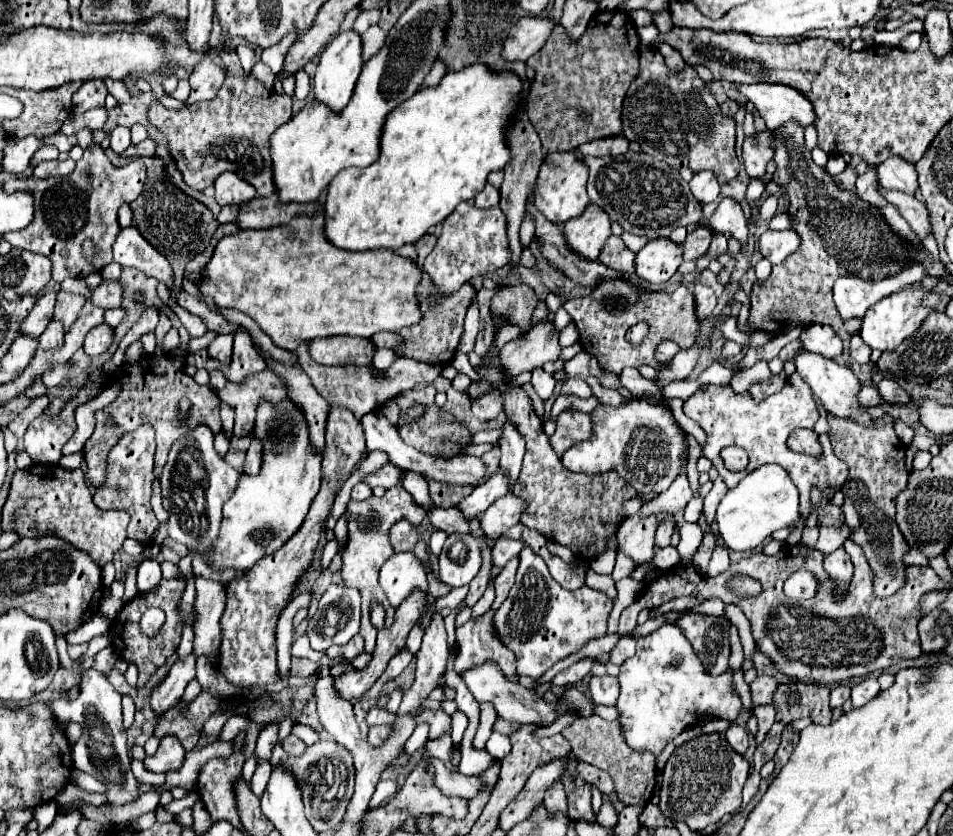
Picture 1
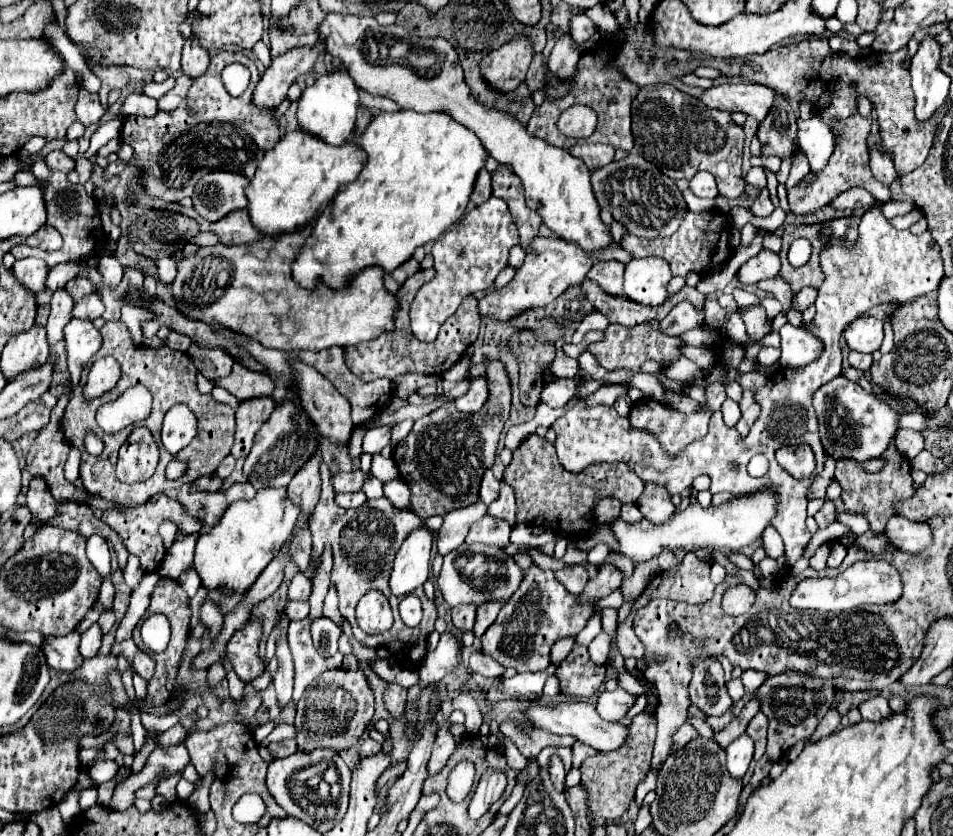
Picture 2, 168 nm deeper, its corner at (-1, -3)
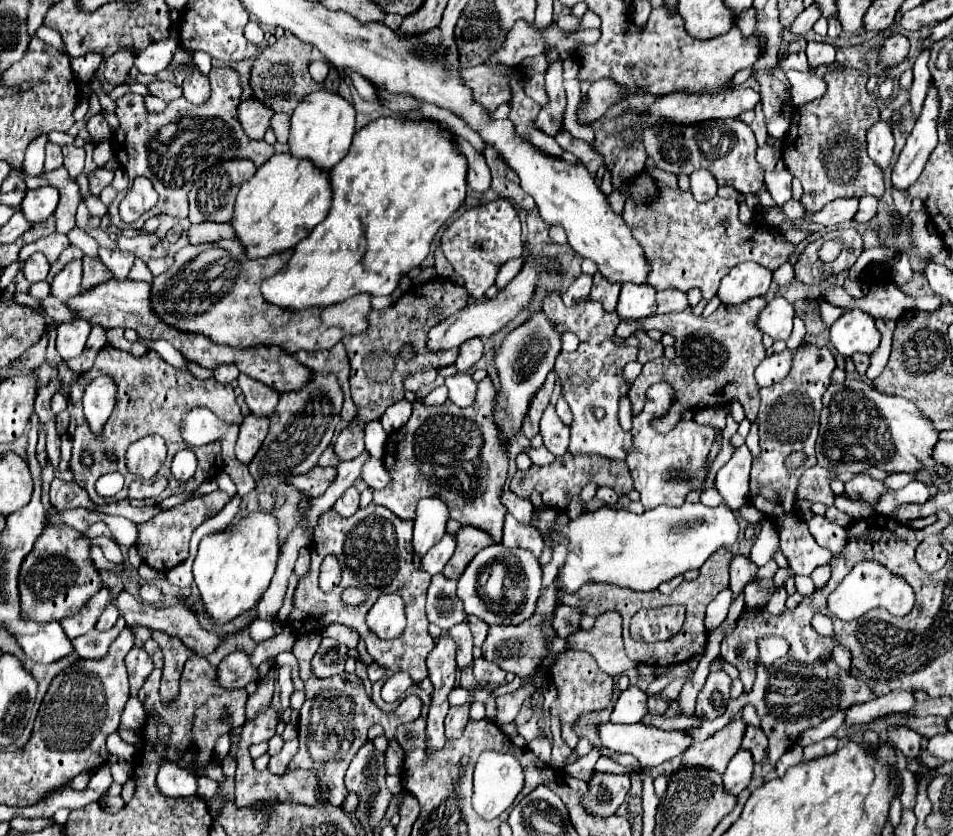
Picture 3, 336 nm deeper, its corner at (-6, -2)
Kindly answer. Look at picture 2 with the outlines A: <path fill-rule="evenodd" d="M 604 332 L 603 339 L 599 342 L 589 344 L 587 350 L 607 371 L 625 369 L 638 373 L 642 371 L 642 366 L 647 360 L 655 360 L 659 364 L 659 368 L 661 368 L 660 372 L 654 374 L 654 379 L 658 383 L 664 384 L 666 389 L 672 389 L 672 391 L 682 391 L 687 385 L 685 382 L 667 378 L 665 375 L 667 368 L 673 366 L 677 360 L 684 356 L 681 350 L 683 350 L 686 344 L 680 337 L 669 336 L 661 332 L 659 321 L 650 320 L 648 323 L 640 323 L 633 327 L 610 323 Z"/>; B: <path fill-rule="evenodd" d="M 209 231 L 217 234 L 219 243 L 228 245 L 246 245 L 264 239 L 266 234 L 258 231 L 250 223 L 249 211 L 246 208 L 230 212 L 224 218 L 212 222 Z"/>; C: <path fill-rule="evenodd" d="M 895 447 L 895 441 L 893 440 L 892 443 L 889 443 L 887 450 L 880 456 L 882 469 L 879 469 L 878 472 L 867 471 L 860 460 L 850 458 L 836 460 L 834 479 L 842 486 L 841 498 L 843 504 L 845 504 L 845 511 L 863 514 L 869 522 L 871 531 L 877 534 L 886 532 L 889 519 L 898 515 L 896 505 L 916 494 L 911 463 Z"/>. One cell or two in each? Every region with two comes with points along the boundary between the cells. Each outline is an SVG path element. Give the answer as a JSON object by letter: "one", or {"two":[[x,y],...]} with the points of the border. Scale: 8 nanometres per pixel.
{"A":"one","B":"one","C":"one"}

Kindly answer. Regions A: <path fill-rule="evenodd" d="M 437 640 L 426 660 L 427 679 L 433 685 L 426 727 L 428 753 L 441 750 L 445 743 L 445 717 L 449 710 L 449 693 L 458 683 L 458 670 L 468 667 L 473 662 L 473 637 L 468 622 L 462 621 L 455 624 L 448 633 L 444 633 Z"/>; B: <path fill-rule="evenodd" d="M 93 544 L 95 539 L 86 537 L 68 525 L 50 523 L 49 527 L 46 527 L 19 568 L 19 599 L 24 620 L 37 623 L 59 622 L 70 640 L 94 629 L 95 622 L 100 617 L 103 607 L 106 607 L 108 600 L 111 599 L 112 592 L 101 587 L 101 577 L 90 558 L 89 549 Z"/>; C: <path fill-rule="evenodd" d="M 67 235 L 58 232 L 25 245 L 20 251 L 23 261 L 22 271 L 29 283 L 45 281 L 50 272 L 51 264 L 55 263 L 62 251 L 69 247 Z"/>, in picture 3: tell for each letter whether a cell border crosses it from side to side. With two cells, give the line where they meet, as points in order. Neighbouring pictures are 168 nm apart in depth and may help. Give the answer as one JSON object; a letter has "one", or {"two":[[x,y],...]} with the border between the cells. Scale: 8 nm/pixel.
{"A":{"two":[[449,633],[449,637],[456,646],[454,660],[457,670]]},"B":{"two":[[101,588],[76,612],[64,617],[59,622]]},"C":{"two":[[23,262],[32,254],[41,253],[50,264]]}}

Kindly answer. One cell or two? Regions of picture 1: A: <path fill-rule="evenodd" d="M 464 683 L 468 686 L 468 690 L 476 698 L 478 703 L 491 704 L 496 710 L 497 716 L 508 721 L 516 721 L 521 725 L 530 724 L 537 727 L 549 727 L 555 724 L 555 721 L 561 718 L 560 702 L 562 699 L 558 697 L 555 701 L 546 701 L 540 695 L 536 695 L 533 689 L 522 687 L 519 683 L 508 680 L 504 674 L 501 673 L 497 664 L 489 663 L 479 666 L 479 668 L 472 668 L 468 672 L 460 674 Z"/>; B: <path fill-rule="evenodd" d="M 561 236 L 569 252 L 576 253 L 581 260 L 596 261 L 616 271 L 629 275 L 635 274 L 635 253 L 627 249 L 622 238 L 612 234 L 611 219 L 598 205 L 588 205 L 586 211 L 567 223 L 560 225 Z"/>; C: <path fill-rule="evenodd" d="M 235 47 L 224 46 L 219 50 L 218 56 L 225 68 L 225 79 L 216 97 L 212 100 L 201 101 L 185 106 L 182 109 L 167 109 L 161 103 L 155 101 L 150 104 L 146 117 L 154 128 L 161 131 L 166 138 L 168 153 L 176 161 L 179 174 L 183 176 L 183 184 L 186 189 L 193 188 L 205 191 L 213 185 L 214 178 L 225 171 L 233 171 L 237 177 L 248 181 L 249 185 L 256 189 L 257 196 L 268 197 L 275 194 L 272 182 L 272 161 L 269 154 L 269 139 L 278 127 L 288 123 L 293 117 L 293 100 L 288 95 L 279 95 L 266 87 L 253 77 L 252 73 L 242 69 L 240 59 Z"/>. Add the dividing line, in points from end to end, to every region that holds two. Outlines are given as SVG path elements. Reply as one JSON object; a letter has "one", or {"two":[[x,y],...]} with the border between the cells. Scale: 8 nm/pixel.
{"A":"one","B":{"two":[[613,234],[601,246],[597,256],[598,259]]},"C":"one"}

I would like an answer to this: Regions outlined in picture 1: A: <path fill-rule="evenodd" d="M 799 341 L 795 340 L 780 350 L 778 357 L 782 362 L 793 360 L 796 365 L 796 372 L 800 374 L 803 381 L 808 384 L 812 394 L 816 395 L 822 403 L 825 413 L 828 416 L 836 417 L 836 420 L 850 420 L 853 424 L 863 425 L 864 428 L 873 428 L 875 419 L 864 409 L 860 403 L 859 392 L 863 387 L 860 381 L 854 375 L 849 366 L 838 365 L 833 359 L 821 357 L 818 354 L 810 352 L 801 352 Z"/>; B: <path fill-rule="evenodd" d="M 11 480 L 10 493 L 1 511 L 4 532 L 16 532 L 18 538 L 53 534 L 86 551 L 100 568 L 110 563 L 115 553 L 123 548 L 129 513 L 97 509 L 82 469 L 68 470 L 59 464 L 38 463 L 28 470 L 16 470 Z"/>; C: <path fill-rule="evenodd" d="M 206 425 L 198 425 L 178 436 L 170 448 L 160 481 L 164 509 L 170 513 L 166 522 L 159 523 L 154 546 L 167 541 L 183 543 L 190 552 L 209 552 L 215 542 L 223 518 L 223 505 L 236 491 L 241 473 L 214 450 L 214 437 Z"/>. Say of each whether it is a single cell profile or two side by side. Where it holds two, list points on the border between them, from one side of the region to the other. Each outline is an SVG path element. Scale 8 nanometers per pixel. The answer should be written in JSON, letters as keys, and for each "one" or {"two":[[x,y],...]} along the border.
{"A":"one","B":"one","C":"one"}

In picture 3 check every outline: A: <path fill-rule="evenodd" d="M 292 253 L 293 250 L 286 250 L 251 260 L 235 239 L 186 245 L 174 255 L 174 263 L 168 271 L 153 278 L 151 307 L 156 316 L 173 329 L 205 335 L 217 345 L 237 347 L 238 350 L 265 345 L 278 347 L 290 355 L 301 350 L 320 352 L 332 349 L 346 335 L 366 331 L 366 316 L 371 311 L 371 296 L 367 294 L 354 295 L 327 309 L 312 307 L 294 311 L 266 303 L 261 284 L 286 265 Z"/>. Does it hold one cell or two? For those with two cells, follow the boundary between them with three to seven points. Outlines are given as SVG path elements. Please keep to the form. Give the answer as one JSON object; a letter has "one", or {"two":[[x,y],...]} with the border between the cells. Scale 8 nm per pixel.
{"A":"one"}

